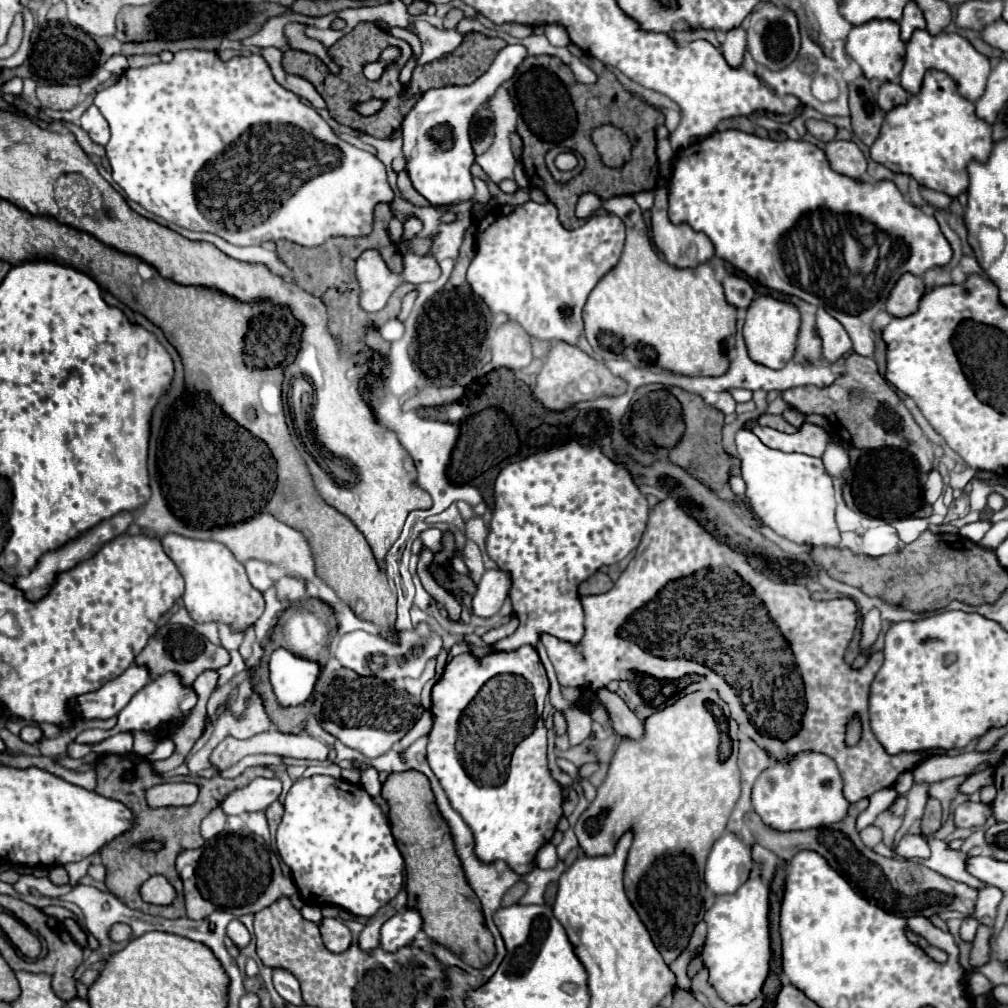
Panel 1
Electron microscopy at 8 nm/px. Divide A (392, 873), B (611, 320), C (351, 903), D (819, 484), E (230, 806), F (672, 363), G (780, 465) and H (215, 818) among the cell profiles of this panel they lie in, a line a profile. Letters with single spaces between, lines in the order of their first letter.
A C
B F
D G
E
H

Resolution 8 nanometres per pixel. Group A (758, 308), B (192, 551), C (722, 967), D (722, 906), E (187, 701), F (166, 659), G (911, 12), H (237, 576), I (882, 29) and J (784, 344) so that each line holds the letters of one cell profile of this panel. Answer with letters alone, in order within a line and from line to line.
A J
B H
C D
E
F
G
I

